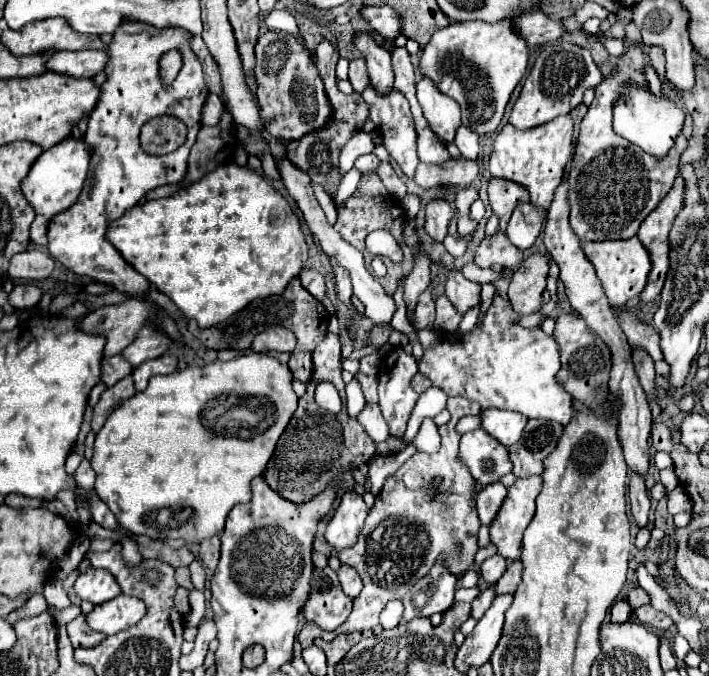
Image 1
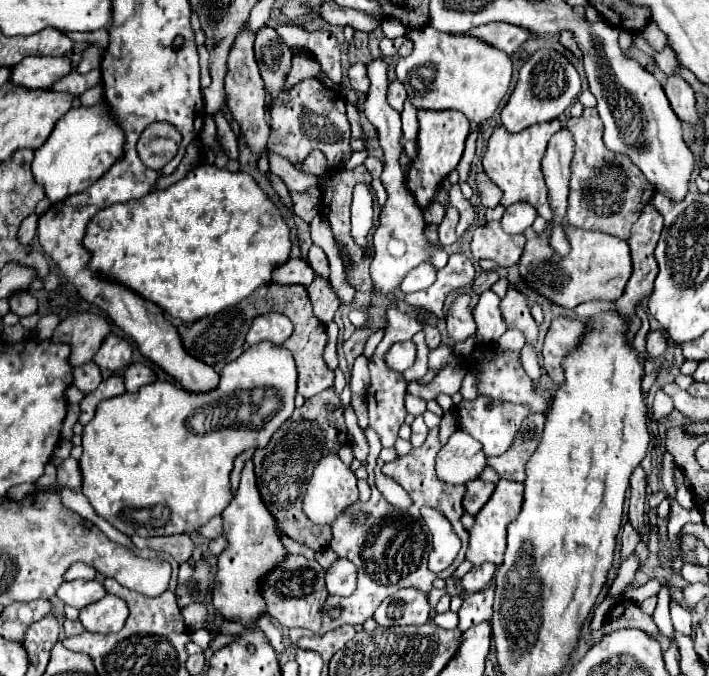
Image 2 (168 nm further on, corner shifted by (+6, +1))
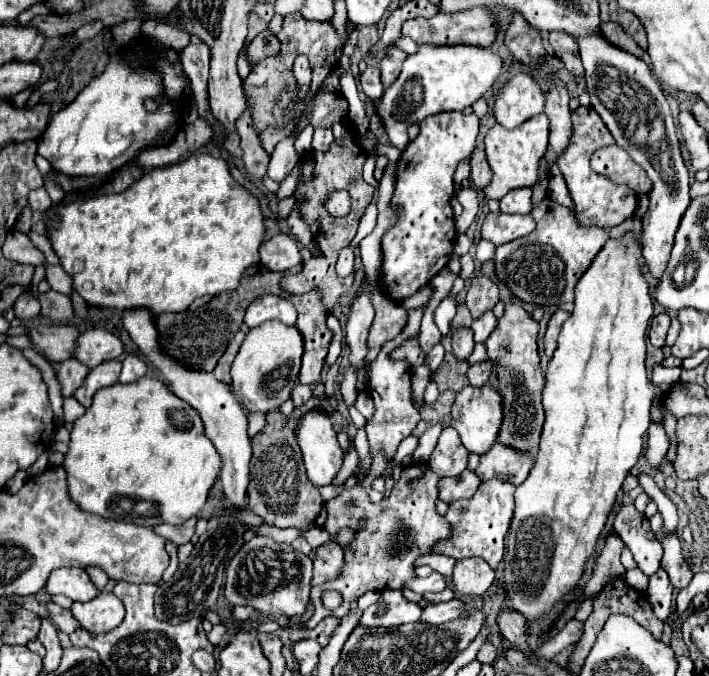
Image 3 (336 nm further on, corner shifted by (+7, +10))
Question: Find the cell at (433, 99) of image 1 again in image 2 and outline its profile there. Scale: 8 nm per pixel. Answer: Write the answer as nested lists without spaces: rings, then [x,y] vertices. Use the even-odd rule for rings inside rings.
[[[418,109],[418,157],[412,161],[408,169],[408,189],[412,191],[416,203],[420,209],[426,209],[436,193],[438,183],[452,171],[456,169],[462,151],[464,151],[464,141],[470,133],[470,121],[452,109],[448,111],[430,111],[430,109]]]

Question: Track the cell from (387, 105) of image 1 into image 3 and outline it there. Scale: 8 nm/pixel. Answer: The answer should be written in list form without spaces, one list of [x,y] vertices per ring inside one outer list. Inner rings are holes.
[[[391,46],[391,48],[385,52],[385,56],[383,56],[383,60],[381,60],[381,80],[383,80],[385,88],[387,88],[387,84],[393,84],[393,82],[397,80],[405,58],[407,58],[407,52],[399,50],[397,46]]]

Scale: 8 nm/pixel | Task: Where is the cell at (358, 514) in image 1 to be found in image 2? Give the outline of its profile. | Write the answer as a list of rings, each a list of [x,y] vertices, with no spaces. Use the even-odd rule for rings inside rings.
[[[328,455],[320,465],[316,465],[308,493],[304,497],[304,513],[308,513],[308,519],[316,525],[332,525],[340,513],[344,513],[348,507],[358,503],[358,489],[356,489],[356,475],[350,471],[348,465],[340,461],[338,455]]]

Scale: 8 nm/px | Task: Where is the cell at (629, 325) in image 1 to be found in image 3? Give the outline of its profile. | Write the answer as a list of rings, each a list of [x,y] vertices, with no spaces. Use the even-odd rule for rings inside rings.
[[[657,314],[651,322],[651,330],[649,330],[649,340],[653,346],[663,348],[665,346],[665,338],[667,338],[667,330],[669,330],[669,314]]]

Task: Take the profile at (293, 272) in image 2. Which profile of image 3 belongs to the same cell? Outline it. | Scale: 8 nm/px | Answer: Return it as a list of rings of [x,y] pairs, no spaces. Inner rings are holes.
[[[277,234],[271,240],[265,240],[259,248],[259,254],[261,262],[273,272],[283,272],[303,262],[299,246],[289,234]]]

